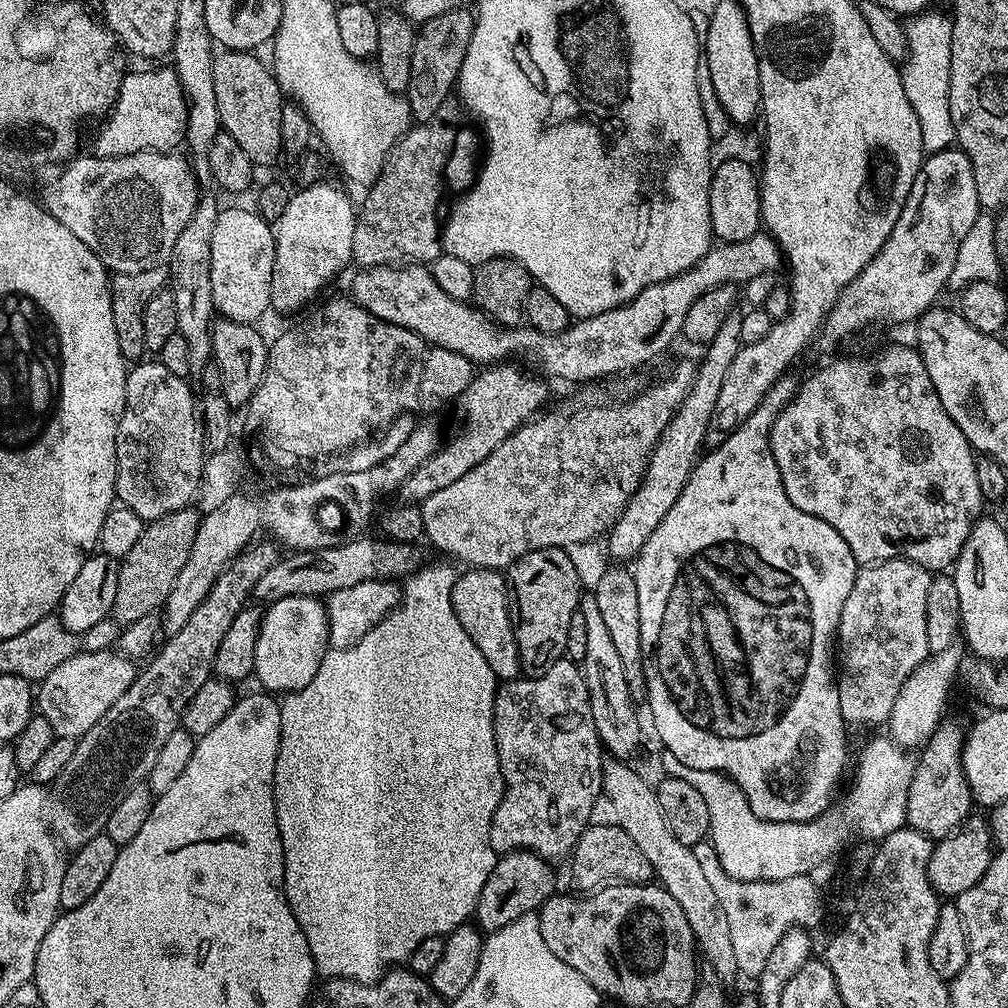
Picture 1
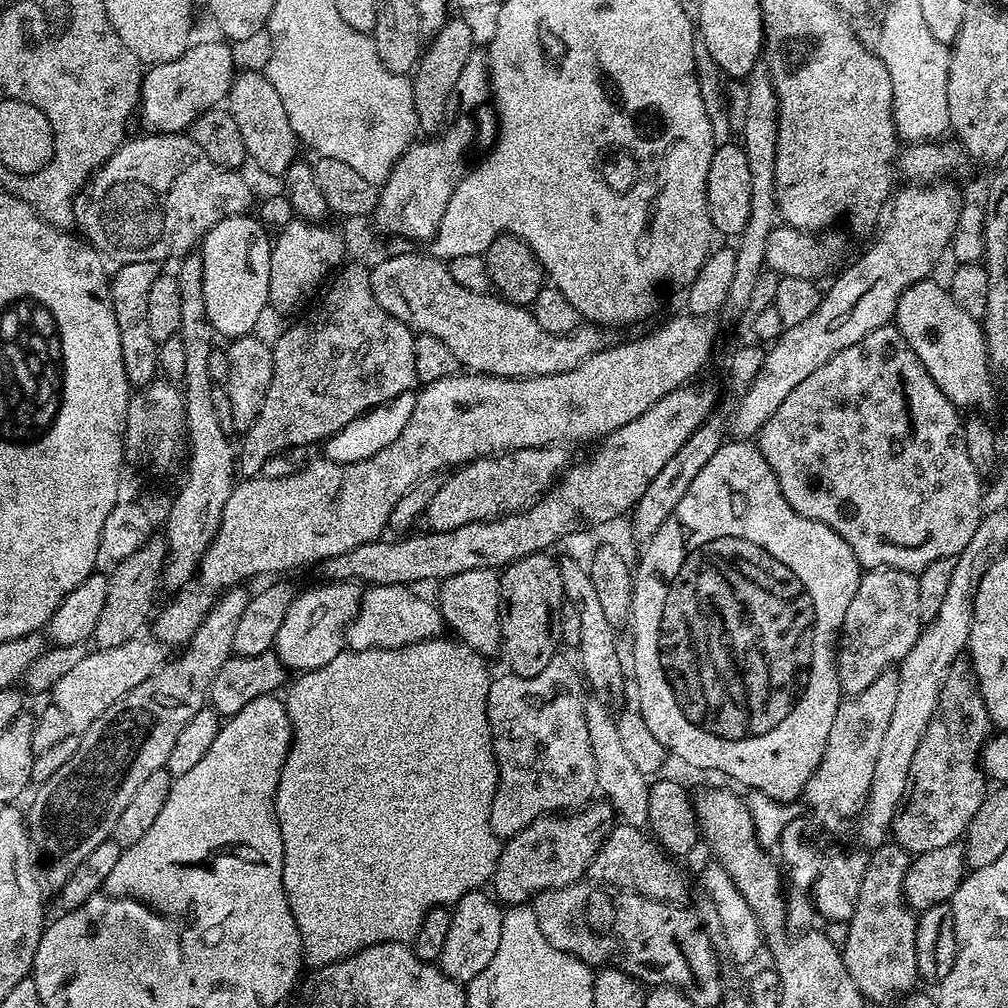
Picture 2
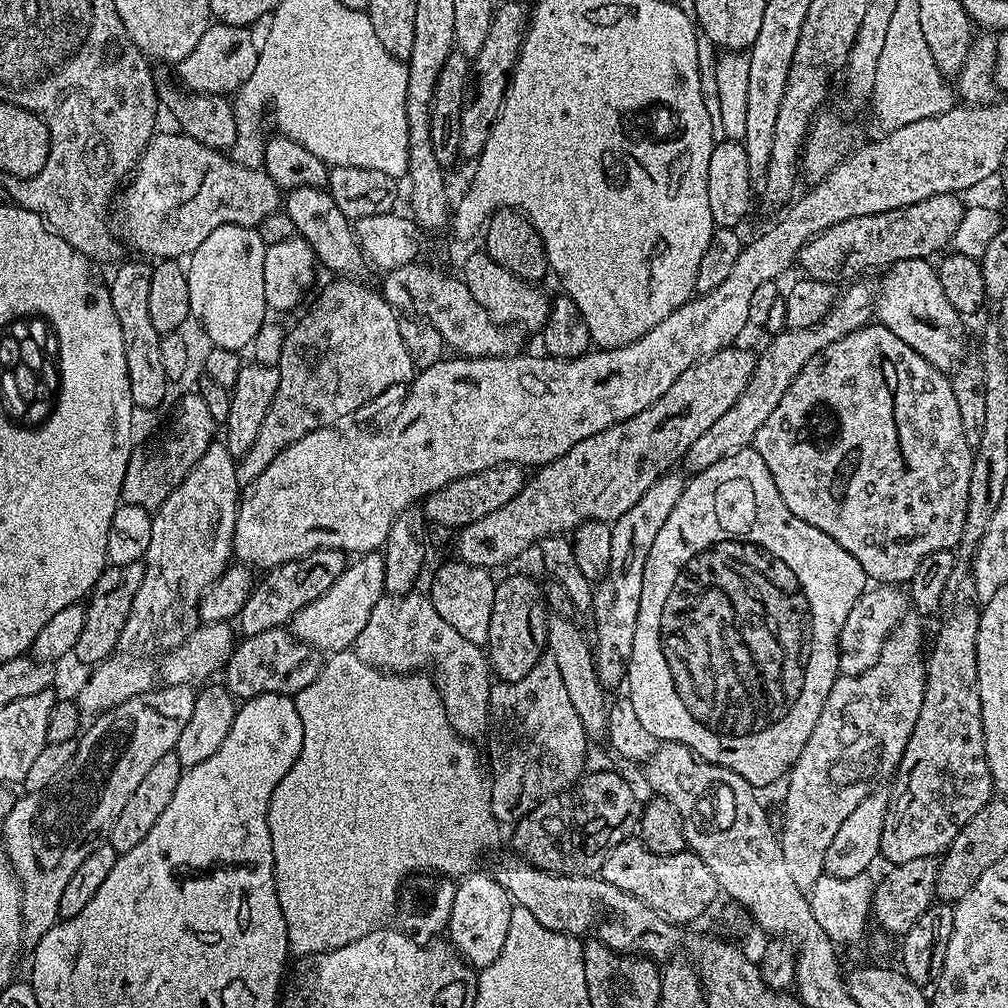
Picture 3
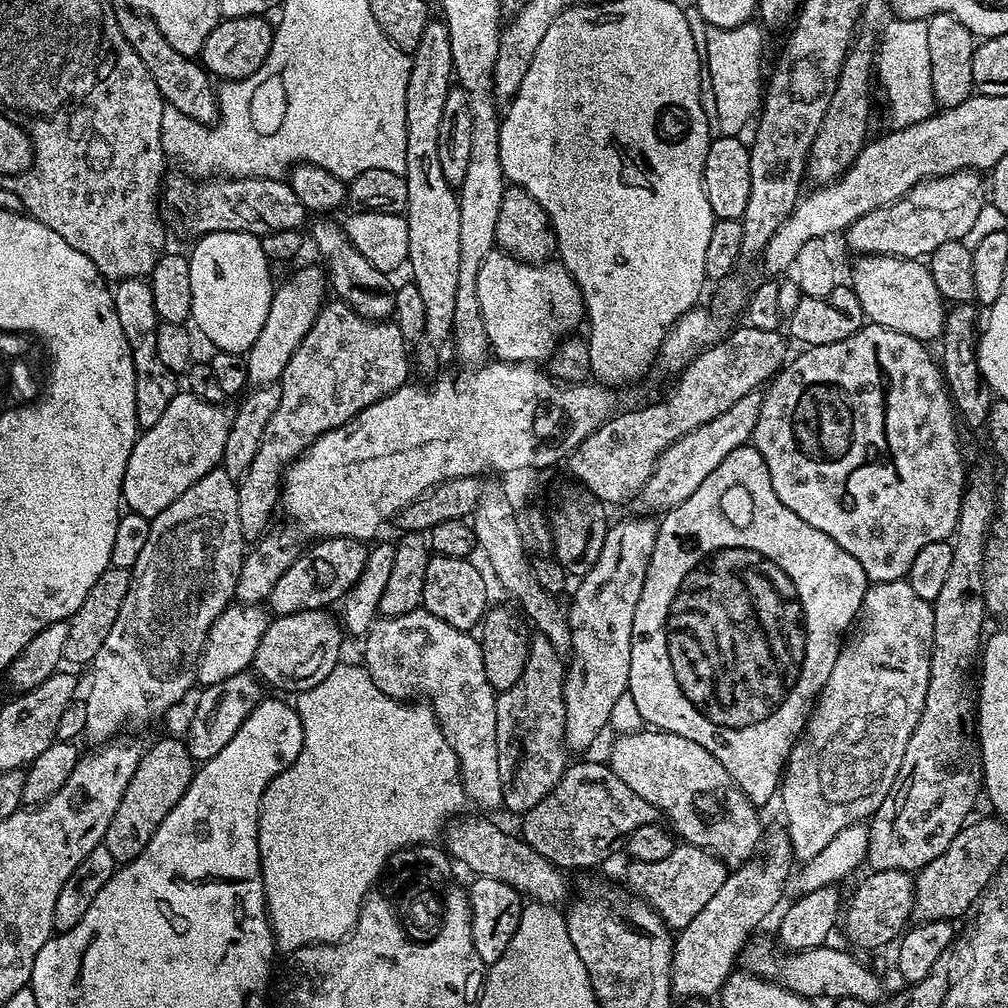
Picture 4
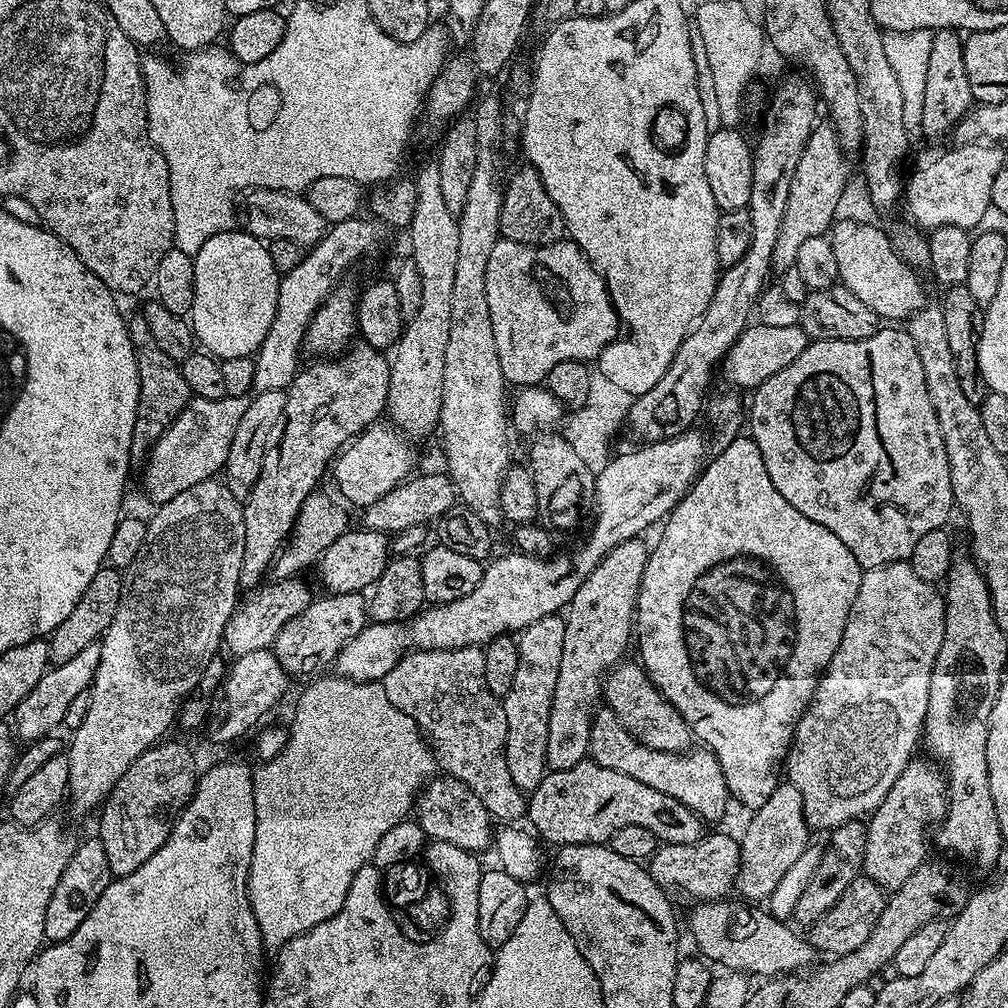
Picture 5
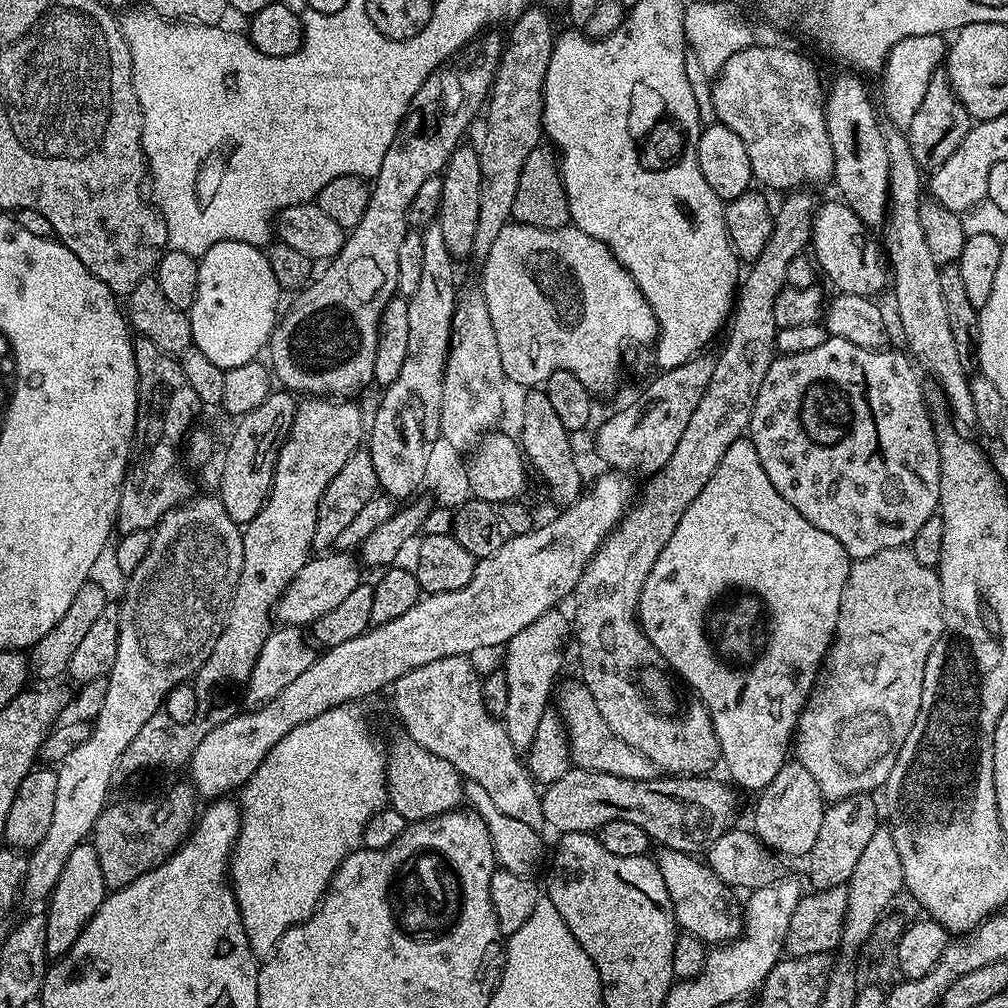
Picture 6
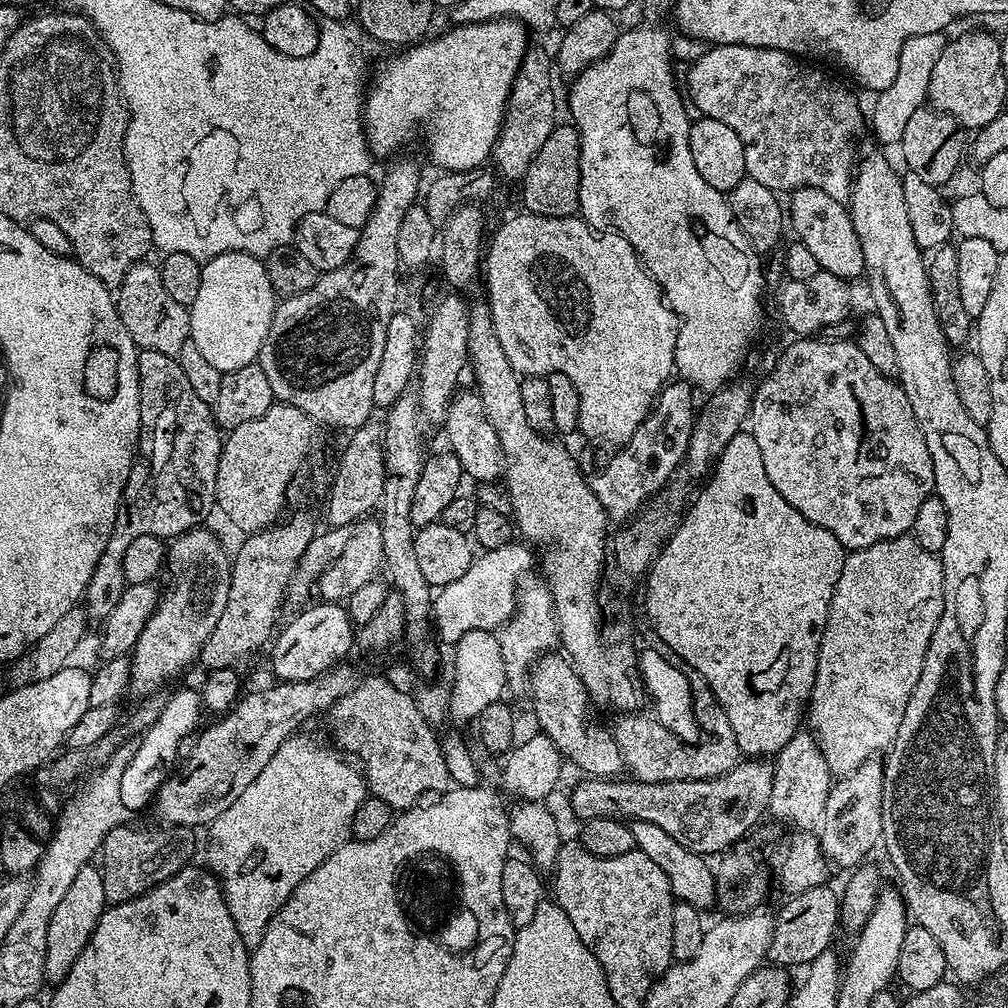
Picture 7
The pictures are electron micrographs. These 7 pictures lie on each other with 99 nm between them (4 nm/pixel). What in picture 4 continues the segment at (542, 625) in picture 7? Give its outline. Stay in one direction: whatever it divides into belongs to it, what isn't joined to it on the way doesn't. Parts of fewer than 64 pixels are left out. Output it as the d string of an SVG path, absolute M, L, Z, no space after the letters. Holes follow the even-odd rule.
M536 634L528 641L526 670L522 678L510 686L510 690L496 697L496 741L498 742L498 775L502 777L503 807L523 814L530 811L562 778L564 769L570 763L569 753L564 747L564 727L566 726L566 702L564 701L565 657L554 650L544 635Z

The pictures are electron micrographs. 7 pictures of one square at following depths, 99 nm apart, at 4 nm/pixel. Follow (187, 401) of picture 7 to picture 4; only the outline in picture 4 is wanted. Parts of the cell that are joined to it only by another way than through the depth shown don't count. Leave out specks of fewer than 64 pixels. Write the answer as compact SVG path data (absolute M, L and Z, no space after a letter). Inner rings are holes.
M135 276L119 281L112 293L114 310L118 310L118 323L122 326L122 334L126 334L126 342L130 346L130 354L134 358L134 390L136 391L137 425L149 428L162 418L166 406L170 406L170 398L178 391L177 373L171 372L158 358L158 330L162 323L160 315L154 310L154 290L145 277Z

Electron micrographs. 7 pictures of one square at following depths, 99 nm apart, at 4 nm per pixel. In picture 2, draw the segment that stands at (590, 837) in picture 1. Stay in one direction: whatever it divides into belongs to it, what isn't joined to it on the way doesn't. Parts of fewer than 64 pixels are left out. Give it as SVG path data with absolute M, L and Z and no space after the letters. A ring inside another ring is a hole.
M620 822L613 827L598 854L594 854L589 862L587 875L593 881L616 890L636 892L651 900L680 902L688 892L688 884L671 863L675 864L641 829Z

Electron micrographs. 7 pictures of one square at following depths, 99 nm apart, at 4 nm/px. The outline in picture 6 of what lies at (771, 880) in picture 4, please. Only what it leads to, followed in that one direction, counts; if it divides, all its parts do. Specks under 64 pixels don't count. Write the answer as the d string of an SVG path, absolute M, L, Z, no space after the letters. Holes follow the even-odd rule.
M785 762L782 770L774 774L774 782L759 793L758 799L760 801L756 804L751 824L756 837L781 857L807 857L818 838L826 807L824 795L818 782L814 782L814 777L810 775L810 770L798 762Z

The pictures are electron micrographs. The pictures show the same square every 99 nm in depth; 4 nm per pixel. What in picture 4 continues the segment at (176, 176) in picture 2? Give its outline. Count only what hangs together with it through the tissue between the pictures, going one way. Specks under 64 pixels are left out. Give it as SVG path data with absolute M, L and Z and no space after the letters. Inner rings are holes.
M257 176L216 178L211 182L197 183L200 185L196 193L188 192L185 196L182 181L176 180L170 184L163 189L163 203L168 203L176 212L184 208L184 224L195 234L249 232L251 236L261 237L278 230L301 230L310 216L308 209L298 202L298 194L294 194L291 183L283 179L263 180Z

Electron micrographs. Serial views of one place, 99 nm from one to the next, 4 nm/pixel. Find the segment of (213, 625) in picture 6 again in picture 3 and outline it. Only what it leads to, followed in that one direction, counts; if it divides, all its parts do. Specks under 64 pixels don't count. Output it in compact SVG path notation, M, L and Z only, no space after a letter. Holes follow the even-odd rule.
M214 442L206 450L206 454L202 454L202 458L198 458L198 462L190 470L190 474L186 474L186 478L175 488L173 492L166 498L166 502L162 502L162 506L155 509L152 518L152 529L150 530L150 546L146 550L143 558L144 577L142 578L142 586L138 586L138 594L134 596L134 606L130 608L130 618L126 618L126 626L122 630L122 638L120 639L120 648L128 651L128 654L148 654L144 652L156 652L177 648L182 642L186 642L186 638L190 638L190 634L200 624L200 599L202 594L206 594L206 590L213 582L230 566L233 559L232 543L234 542L234 526L236 525L236 510L242 499L242 485L236 480L237 461L228 453L228 449L223 443Z

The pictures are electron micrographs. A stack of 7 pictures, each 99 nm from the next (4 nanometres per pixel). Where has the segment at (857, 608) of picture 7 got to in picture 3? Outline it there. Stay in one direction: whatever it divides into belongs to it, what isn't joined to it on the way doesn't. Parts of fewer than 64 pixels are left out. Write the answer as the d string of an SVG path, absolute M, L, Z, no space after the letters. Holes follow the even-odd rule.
M912 614L905 615L904 619L900 621L900 625L886 638L886 642L882 646L882 652L878 654L878 660L862 675L837 676L834 686L830 690L830 698L826 698L826 706L822 706L822 714L818 718L818 726L814 726L814 734L810 734L810 742L806 742L798 762L794 762L792 771L786 777L788 789L784 792L784 829L781 827L778 835L780 837L780 845L782 846L782 854L786 854L786 866L790 869L790 878L794 878L794 886L805 890L811 890L815 886L818 878L825 873L824 859L826 858L826 850L830 850L830 842L834 842L834 834L838 834L838 826L842 826L842 822L846 822L846 818L850 818L850 814L854 814L854 810L858 810L862 798L866 798L883 785L880 783L887 776L888 779L895 777L900 767L900 759L904 757L906 742L914 730L914 722L918 722L918 710L922 710L922 698L924 697L926 642L924 646L924 628L915 618L917 619Z

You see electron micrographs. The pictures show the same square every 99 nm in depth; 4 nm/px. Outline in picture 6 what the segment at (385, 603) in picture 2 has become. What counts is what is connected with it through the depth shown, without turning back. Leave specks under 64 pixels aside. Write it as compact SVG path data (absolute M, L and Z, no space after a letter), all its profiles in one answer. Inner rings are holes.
M468 656L438 658L438 662L426 662L426 666L418 666L418 670L410 670L410 674L402 674L402 678L396 680L390 695L404 723L403 731L438 758L446 758L446 762L450 762L450 766L454 766L454 770L458 770L464 780L473 780L478 782L478 786L484 787L486 794L490 794L506 818L518 818L518 822L526 822L528 828L539 829L544 824L544 815L537 781L529 776L527 767L522 763L521 753L516 751L514 742L510 742L510 734L504 729L503 723L490 710L486 710L482 676L476 673L470 661Z

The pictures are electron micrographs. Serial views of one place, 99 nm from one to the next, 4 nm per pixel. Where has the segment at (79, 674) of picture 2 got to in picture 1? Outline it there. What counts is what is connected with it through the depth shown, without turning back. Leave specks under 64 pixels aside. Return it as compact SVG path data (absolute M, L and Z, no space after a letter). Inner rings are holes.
M77 651L76 655L66 658L66 662L62 662L62 666L54 666L54 670L50 670L50 674L46 674L46 678L39 681L39 715L44 716L46 722L50 722L50 726L57 736L73 738L85 736L98 722L98 718L102 718L102 714L106 714L106 710L110 710L110 706L114 706L114 702L118 702L118 698L122 698L122 694L126 694L126 690L136 680L137 675L137 665L129 660L127 656L121 656L119 651Z

